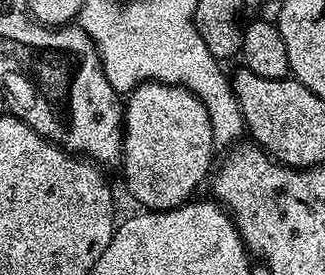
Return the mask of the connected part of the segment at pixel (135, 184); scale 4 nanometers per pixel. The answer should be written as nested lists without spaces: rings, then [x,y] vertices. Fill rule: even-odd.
[[[145,81],[124,98],[121,152],[125,185],[142,210],[178,209],[190,200],[214,168],[213,149],[207,107],[182,85]]]

